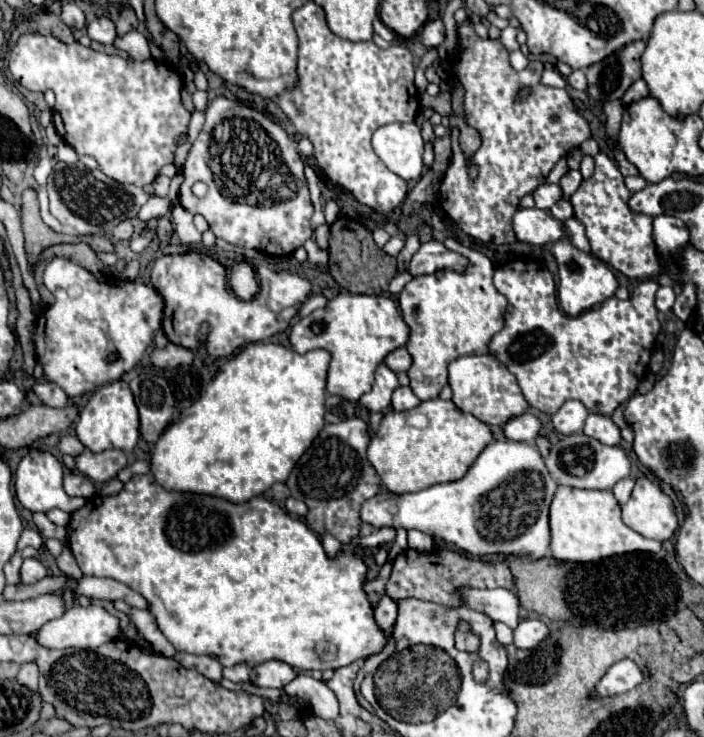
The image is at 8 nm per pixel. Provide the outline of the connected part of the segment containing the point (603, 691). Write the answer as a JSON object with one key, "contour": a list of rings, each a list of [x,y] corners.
{"contour":[[[621,660],[609,668],[609,672],[601,678],[595,690],[599,696],[615,696],[615,694],[623,694],[635,688],[641,680],[643,676],[639,668],[631,660]]]}

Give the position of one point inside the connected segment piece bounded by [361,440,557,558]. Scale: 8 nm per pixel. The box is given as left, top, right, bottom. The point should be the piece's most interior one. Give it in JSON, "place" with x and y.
{"place":[508,488]}

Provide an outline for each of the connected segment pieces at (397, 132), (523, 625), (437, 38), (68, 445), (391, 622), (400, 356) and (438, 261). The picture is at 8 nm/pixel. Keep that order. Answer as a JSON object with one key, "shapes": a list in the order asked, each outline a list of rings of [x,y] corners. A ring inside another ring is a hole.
{"shapes":[[[[409,122],[409,124],[385,124],[381,128],[375,130],[373,134],[373,150],[375,154],[381,158],[381,162],[395,172],[397,176],[401,176],[403,180],[419,180],[423,174],[423,138],[421,138],[421,130],[417,128],[417,124]]],[[[521,620],[515,628],[515,646],[517,648],[535,648],[545,636],[549,634],[549,628],[541,620]]],[[[435,18],[435,20],[429,20],[423,28],[421,28],[421,42],[427,46],[427,48],[437,48],[441,46],[445,40],[445,28],[443,28],[443,20],[441,18]]],[[[61,434],[61,438],[59,438],[59,446],[57,446],[63,454],[71,454],[71,456],[75,456],[75,454],[81,454],[83,452],[83,444],[79,442],[79,438],[75,436],[75,434]]],[[[383,594],[381,600],[377,602],[377,608],[375,608],[375,620],[379,622],[379,626],[385,630],[385,632],[393,632],[393,626],[395,626],[395,620],[397,620],[397,602]]],[[[403,346],[403,348],[393,350],[391,354],[387,354],[387,356],[385,356],[385,364],[387,364],[391,370],[395,370],[395,372],[409,370],[411,362],[413,362],[413,358],[411,358],[411,354],[407,352],[407,348],[405,348],[405,346]]],[[[429,240],[425,244],[419,246],[419,250],[413,254],[411,258],[411,268],[409,272],[413,276],[421,276],[421,274],[431,274],[435,270],[463,270],[467,266],[467,260],[451,250],[447,250],[443,246],[443,242],[437,240]]]]}

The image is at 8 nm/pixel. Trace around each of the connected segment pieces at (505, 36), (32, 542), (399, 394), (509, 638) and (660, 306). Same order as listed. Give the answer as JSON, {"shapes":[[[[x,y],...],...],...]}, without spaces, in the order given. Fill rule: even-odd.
{"shapes":[[[[507,26],[503,32],[501,32],[501,44],[509,50],[509,52],[513,52],[513,50],[519,50],[519,44],[517,44],[517,40],[515,40],[515,28],[511,28],[511,26]]],[[[25,530],[25,532],[21,534],[21,540],[19,540],[17,548],[19,548],[19,550],[23,550],[25,546],[33,546],[33,548],[39,548],[41,544],[43,544],[43,538],[41,538],[41,534],[39,534],[37,530]]],[[[399,386],[395,392],[393,392],[393,400],[391,400],[391,406],[397,410],[397,412],[403,412],[403,410],[411,410],[415,406],[419,406],[421,400],[413,394],[413,390],[409,386]]],[[[497,622],[497,624],[495,624],[495,632],[497,632],[497,640],[499,640],[503,646],[507,646],[507,644],[513,642],[513,630],[511,630],[507,624]]],[[[659,286],[657,296],[655,296],[655,308],[661,312],[667,312],[667,310],[671,310],[673,302],[675,302],[673,288],[671,286]]]]}

